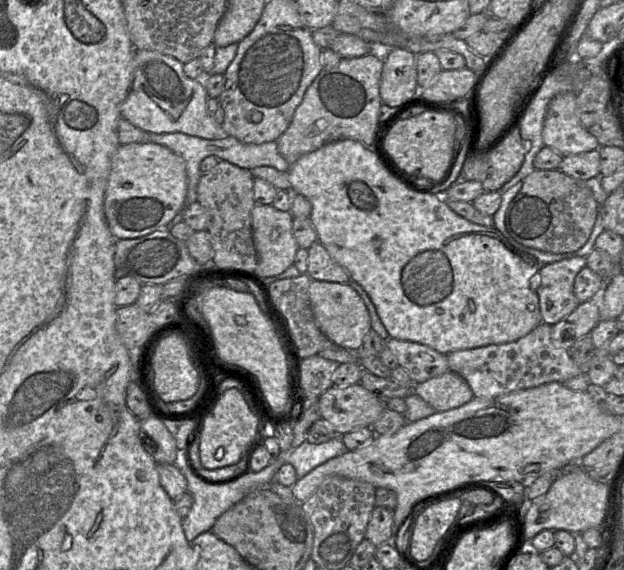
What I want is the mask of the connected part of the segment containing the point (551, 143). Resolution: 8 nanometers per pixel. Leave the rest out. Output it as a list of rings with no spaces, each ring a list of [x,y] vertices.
[[[574,91],[561,92],[550,101],[544,119],[542,138],[545,146],[554,149],[562,157],[589,152],[600,147],[598,140],[580,123],[576,114]]]

